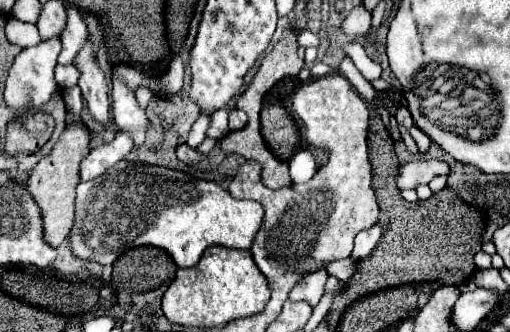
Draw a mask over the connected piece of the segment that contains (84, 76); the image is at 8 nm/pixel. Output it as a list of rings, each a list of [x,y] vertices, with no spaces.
[[[87,37],[87,41],[85,41],[83,49],[77,53],[73,65],[81,73],[77,85],[87,101],[87,107],[89,107],[93,119],[97,119],[99,123],[107,123],[111,117],[109,115],[109,87],[107,87],[103,69],[95,61],[91,37]]]

